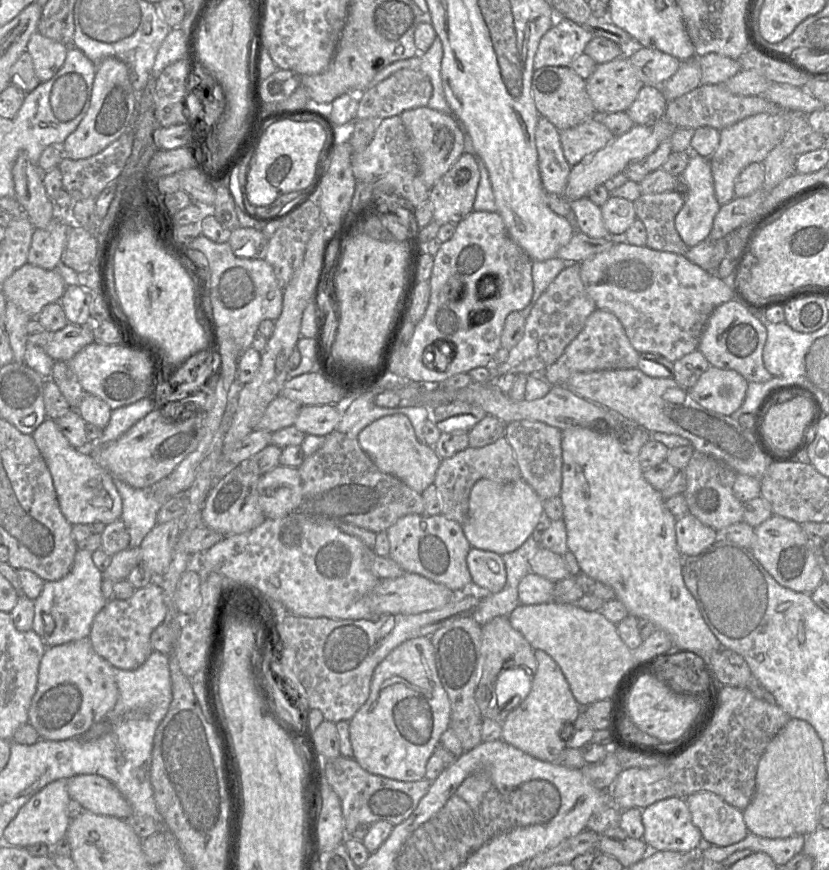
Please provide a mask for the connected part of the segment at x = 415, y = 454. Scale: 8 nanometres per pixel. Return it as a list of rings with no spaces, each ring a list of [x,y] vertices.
[[[388,415],[373,421],[360,431],[357,440],[362,450],[381,472],[398,478],[418,493],[422,493],[433,484],[442,459],[436,454],[433,446],[422,444],[417,439],[406,415]]]

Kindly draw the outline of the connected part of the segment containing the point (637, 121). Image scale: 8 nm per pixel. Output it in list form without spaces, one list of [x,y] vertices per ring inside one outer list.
[[[644,85],[626,112],[635,125],[653,124],[664,117],[667,103],[660,86]]]

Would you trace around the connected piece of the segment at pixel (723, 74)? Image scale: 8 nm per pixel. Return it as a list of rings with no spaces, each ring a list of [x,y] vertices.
[[[717,53],[697,57],[701,69],[701,84],[723,84],[742,70],[737,59]]]

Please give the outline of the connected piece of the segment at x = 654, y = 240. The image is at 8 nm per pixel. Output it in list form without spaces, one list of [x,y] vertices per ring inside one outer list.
[[[681,190],[641,194],[633,204],[637,218],[646,228],[647,247],[685,255],[689,247],[675,228],[675,217],[684,205]]]

